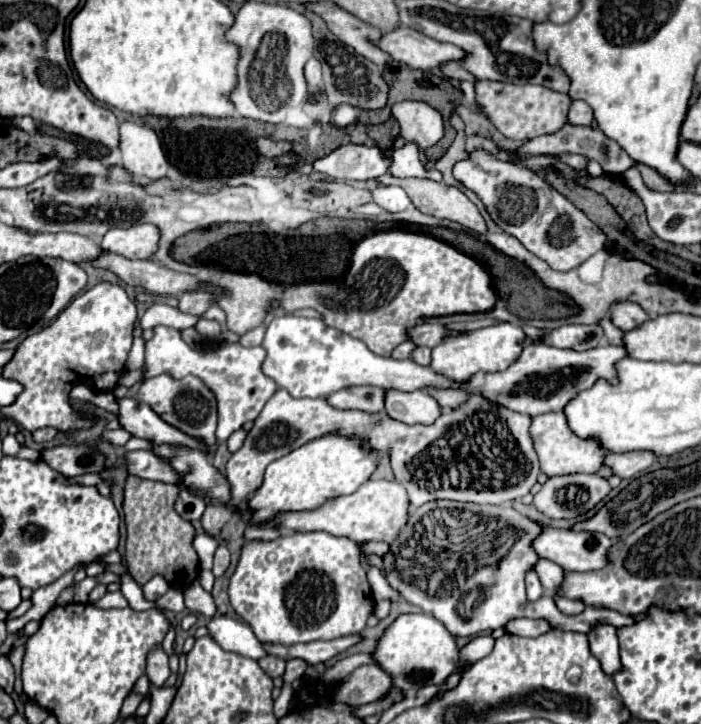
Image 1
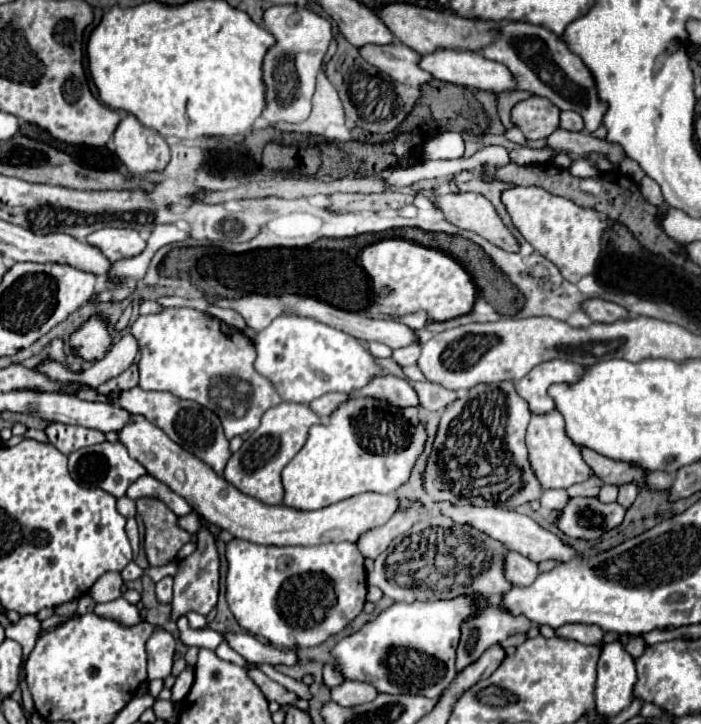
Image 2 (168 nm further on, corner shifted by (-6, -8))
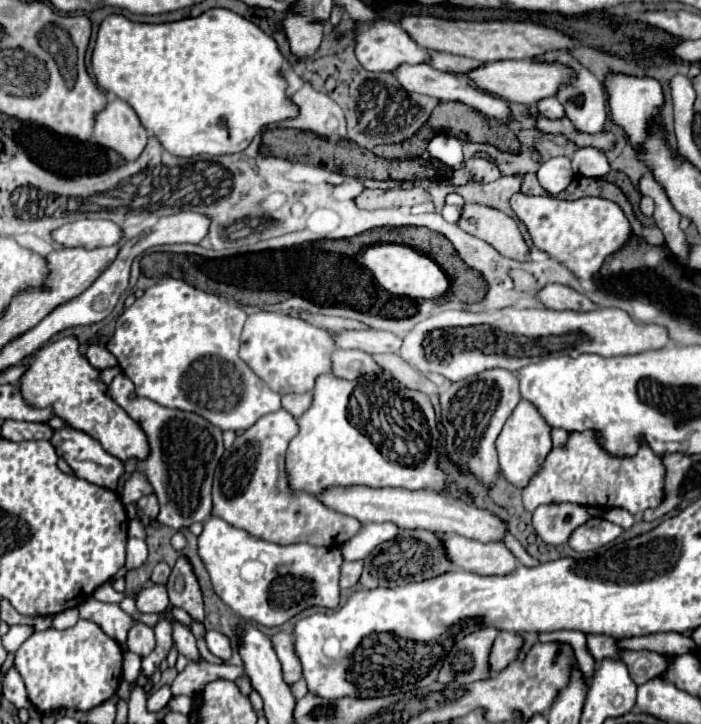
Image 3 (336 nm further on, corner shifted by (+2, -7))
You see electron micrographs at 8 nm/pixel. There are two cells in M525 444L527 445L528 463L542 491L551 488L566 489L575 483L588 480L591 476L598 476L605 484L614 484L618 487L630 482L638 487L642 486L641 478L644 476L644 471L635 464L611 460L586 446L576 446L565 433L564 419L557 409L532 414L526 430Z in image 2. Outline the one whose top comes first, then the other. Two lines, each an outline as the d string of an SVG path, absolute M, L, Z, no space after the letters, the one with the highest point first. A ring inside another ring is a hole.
M557 409L532 414L526 430L525 444L527 445L528 463L535 473L542 491L551 488L566 489L575 483L582 483L594 476L591 468L587 467L587 463L584 463L578 446L565 433L564 419Z
M578 445L578 448L584 463L587 463L587 467L591 468L594 476L598 476L605 484L614 484L619 487L631 482L638 487L642 486L641 478L644 476L644 471L635 464L611 460L586 446Z

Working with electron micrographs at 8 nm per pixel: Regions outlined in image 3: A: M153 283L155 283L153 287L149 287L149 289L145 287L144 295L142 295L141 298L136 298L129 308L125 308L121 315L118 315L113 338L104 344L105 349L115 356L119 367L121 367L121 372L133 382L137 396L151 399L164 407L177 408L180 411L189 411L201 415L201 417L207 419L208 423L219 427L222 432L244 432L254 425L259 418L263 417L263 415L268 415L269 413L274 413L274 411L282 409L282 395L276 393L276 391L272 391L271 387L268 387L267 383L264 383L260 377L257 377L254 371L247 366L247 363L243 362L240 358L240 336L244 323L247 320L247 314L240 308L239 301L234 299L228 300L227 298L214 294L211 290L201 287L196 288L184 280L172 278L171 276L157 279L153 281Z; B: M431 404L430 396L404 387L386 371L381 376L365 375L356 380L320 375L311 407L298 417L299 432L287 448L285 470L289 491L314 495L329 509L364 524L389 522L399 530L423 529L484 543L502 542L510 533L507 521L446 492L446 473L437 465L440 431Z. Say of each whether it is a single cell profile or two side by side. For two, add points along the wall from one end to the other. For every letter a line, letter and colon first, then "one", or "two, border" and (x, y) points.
A: one
B: two, border (446, 493), (422, 488), (409, 489), (388, 486), (352, 485), (326, 487), (317, 497)

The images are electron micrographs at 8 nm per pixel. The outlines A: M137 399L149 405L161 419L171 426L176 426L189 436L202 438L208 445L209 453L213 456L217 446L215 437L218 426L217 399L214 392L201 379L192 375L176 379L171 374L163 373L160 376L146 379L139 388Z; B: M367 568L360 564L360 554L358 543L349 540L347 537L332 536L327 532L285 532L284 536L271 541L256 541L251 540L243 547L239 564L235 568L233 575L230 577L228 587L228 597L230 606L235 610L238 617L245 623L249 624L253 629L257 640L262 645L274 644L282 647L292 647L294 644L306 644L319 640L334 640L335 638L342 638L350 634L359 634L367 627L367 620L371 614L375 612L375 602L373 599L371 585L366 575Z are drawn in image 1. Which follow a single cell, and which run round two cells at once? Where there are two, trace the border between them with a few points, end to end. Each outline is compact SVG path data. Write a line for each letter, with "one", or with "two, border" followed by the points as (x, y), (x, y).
A: one
B: one

